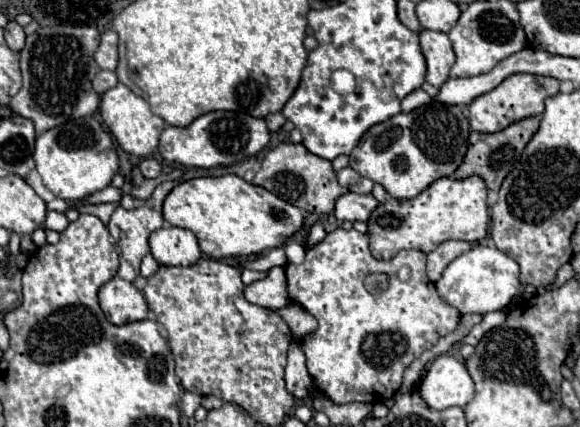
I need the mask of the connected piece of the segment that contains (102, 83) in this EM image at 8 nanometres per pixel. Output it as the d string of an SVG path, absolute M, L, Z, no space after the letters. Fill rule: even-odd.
M99 71L95 77L93 77L93 89L101 95L105 93L107 89L115 87L117 85L117 75L115 71Z

